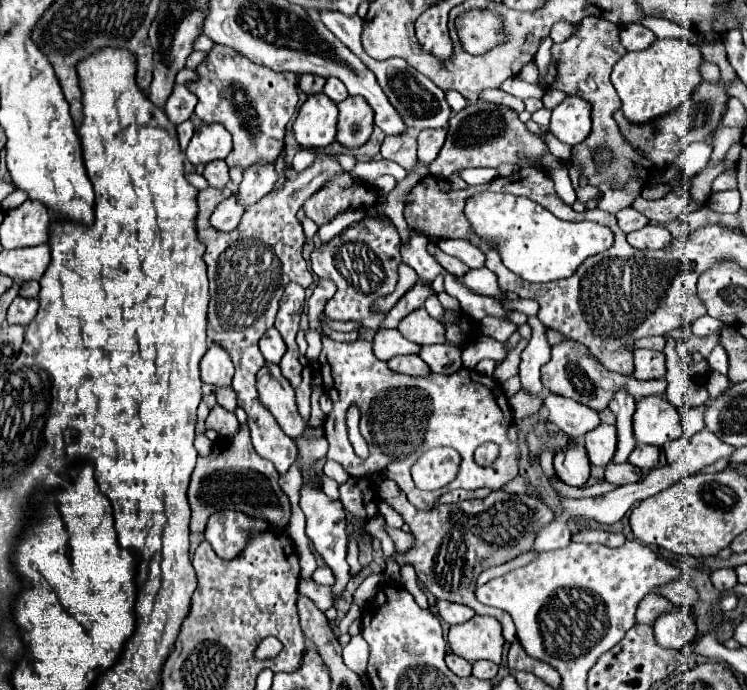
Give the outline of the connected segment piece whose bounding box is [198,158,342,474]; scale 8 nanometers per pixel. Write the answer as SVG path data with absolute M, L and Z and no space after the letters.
M320 158L310 168L300 172L296 180L288 180L282 188L272 190L256 202L256 206L250 206L232 234L216 232L210 224L198 228L198 240L206 246L204 262L208 266L210 280L208 338L230 354L236 368L232 388L238 392L238 406L248 414L254 450L262 458L270 460L280 474L284 474L296 460L298 444L280 430L276 418L258 402L256 372L266 362L258 350L258 340L274 326L278 302L288 282L296 282L304 288L312 284L312 274L308 272L307 262L302 256L306 238L296 212L304 200L324 186L324 182L336 172L342 172L336 160Z

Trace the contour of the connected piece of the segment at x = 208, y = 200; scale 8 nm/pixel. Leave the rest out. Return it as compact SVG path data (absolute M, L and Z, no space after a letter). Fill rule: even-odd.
M204 188L204 190L200 190L198 192L198 216L210 216L212 210L216 208L216 204L222 202L222 198L230 196L228 188L224 188L224 190L216 190L216 188ZM224 190L226 190L226 194L220 194Z

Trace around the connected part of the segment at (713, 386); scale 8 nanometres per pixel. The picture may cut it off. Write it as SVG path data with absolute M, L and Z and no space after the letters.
M712 370L708 374L708 380L706 380L706 390L710 392L710 398L714 398L716 394L722 394L726 388L730 386L730 380L726 374L720 374L716 370Z

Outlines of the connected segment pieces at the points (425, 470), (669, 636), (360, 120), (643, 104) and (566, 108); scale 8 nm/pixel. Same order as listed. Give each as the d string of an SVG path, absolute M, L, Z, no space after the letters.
M450 447L428 450L412 466L412 478L420 490L444 488L455 479L460 460L458 452Z
M676 608L654 622L654 638L666 650L684 650L696 638L696 622L688 608Z
M348 96L338 104L338 136L336 140L348 148L362 146L374 128L374 110L360 96Z
M656 38L646 50L628 52L622 56L612 72L612 84L622 100L622 112L630 122L648 122L660 114L678 108L692 90L700 84L702 52L680 38Z
M566 96L550 118L550 132L564 144L580 144L590 134L590 104L578 96Z

